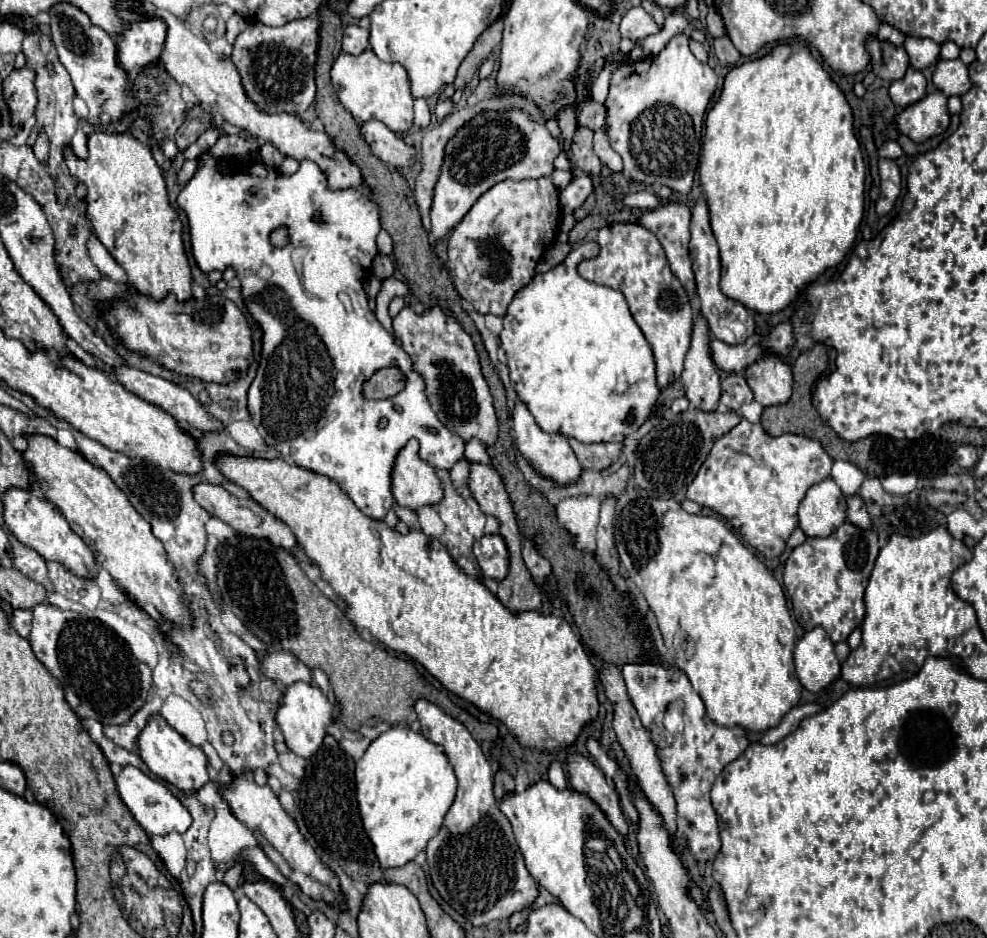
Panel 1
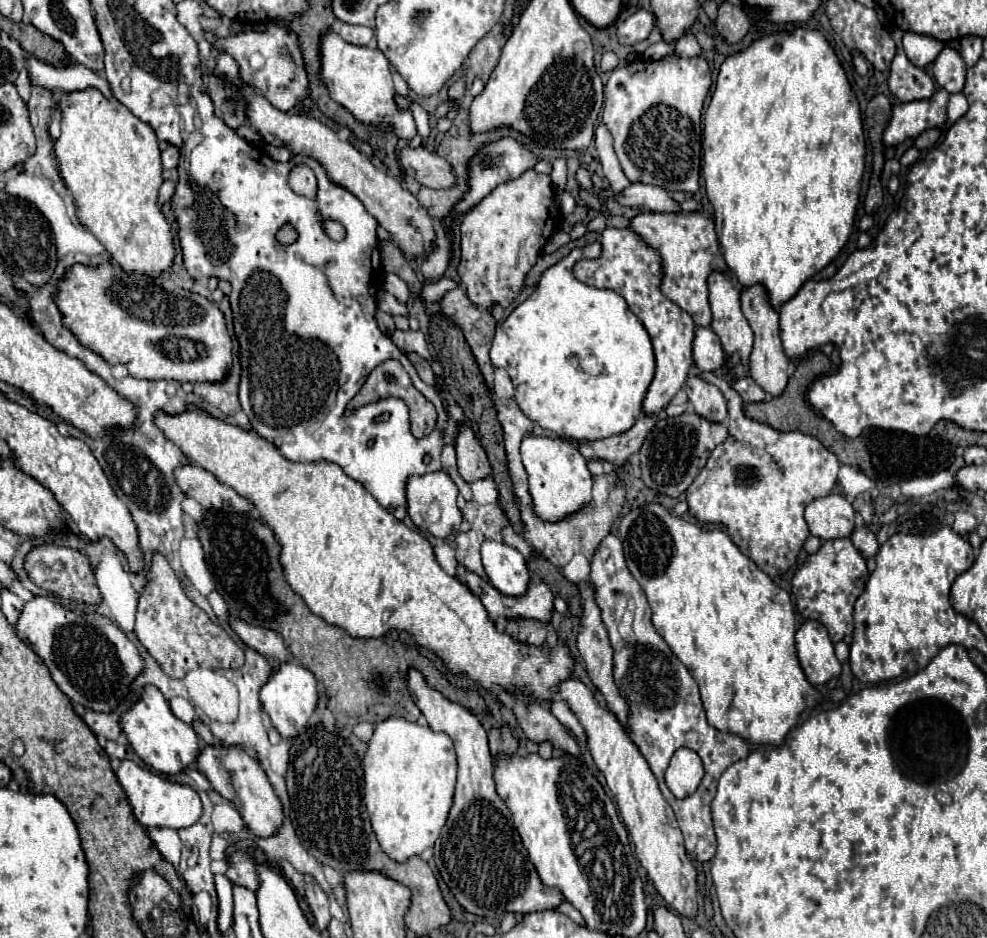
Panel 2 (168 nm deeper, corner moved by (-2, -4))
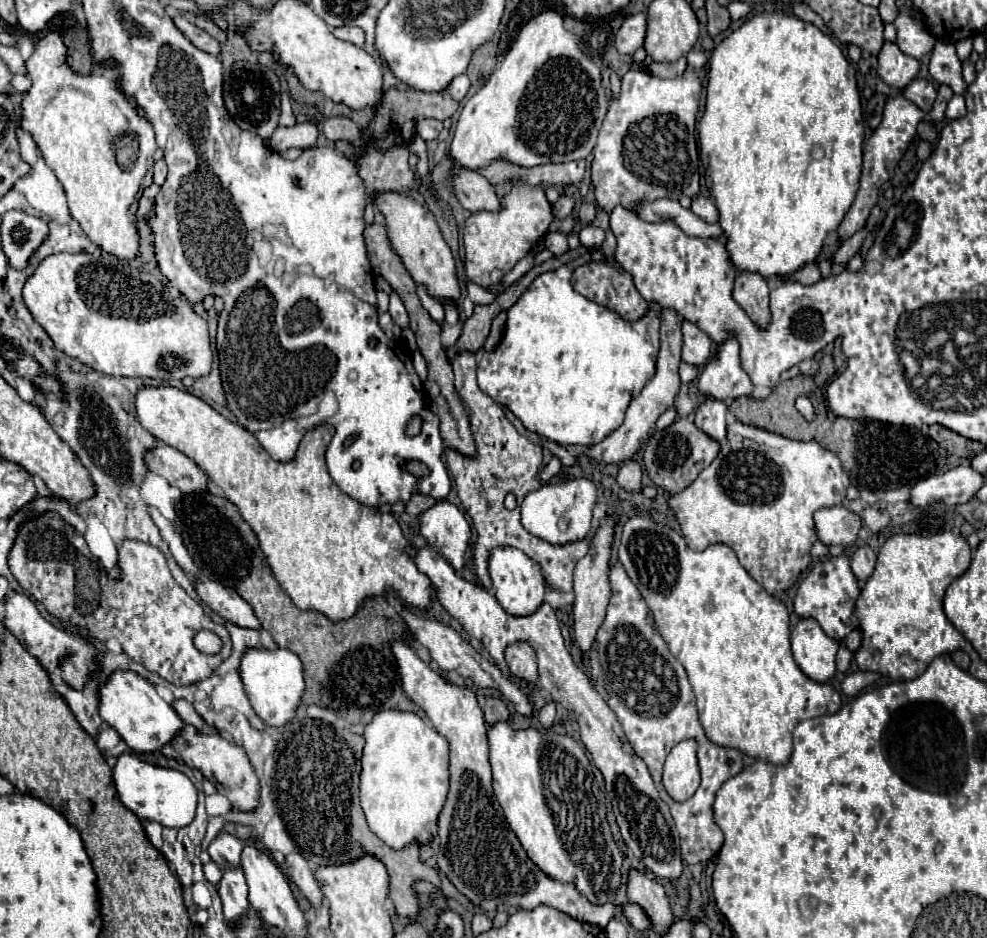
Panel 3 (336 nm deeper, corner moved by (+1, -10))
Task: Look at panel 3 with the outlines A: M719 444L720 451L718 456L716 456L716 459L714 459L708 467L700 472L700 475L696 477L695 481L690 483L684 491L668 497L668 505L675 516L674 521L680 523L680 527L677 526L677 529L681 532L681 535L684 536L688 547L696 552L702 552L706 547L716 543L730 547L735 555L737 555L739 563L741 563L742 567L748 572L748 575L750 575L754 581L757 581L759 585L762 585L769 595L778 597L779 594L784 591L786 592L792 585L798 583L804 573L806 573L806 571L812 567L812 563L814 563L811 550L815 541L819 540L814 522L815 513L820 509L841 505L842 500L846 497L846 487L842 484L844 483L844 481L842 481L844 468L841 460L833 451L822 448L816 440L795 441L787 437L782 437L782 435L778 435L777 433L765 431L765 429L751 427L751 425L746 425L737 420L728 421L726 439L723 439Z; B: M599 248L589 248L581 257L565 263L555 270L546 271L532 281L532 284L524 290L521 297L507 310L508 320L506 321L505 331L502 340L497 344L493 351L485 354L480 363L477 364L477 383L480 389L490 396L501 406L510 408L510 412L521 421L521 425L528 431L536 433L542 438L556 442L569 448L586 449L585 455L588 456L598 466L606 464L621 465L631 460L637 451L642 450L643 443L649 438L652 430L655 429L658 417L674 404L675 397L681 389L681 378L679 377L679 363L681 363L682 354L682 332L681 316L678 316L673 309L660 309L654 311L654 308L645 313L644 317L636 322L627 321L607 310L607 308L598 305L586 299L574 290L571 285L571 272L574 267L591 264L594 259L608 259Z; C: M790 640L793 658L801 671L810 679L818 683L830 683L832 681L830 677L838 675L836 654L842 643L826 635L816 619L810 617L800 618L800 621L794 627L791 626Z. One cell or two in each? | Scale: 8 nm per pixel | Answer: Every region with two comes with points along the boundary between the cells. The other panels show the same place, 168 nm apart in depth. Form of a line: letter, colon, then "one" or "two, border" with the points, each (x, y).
A: one
B: two, border (662, 309), (655, 372), (629, 402), (622, 422), (600, 442), (591, 444), (586, 449)
C: one

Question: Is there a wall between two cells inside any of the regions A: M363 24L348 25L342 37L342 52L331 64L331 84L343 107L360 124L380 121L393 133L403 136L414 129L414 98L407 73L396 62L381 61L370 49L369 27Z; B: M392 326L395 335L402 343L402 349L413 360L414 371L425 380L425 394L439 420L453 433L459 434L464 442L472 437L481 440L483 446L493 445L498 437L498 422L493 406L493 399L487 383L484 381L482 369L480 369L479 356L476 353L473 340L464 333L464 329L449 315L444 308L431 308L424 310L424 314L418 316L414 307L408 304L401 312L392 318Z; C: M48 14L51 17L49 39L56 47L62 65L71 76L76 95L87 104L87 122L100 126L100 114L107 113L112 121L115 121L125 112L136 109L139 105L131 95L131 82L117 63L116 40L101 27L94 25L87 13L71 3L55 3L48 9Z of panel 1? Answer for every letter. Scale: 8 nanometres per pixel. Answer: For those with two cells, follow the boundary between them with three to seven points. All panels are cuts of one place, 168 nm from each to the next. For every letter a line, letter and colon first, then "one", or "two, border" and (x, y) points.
A: two, border (369, 48), (365, 48), (358, 54), (342, 52)
B: one
C: one

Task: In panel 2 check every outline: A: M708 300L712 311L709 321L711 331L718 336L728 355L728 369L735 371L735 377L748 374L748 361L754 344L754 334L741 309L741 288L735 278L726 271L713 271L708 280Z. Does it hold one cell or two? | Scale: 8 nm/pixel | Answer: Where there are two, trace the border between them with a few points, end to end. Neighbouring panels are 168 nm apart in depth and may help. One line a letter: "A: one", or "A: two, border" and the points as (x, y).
A: one

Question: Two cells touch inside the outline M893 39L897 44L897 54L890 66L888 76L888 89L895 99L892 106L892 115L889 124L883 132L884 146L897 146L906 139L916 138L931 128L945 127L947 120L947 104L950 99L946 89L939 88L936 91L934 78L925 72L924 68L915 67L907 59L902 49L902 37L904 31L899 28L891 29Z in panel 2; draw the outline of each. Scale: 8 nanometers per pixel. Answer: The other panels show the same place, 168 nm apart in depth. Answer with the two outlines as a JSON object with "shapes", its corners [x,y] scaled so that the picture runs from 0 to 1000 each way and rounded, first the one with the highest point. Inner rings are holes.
{"shapes":[[[[905,30],[903,36],[909,47],[909,58],[903,67],[900,81],[900,95],[905,106],[912,110],[942,106],[948,98],[946,83],[936,72],[927,71],[919,63],[914,52],[916,33]]],[[[951,94],[942,106],[920,110],[907,108],[901,132],[895,141],[896,156],[907,157],[943,136],[957,135],[961,106],[961,98]]]]}

